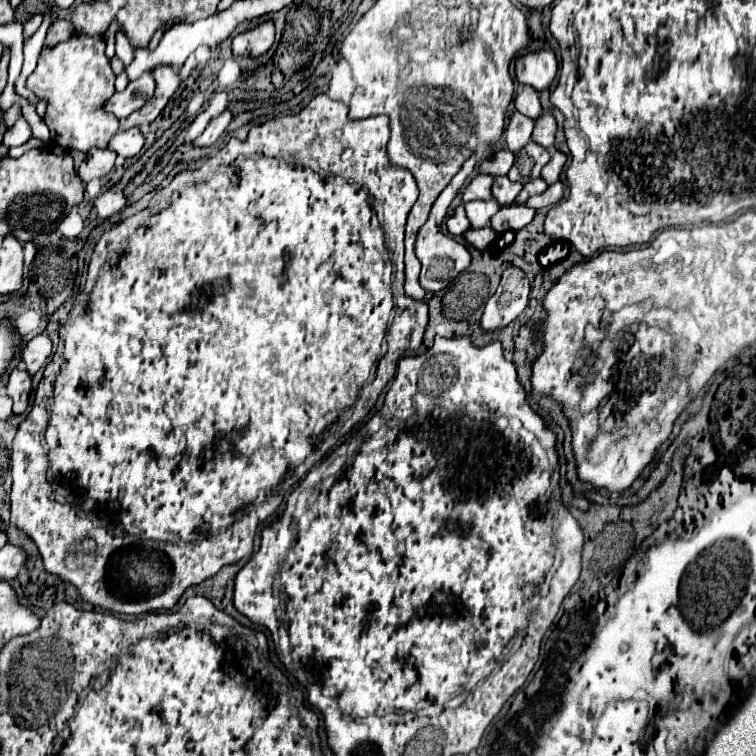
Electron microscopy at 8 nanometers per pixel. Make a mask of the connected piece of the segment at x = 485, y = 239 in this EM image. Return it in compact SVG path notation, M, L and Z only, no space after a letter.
M481 228L481 230L467 230L465 234L465 240L471 244L471 246L475 246L475 248L479 248L479 250L483 250L483 248L487 248L493 240L497 240L497 232L493 230L493 228Z

